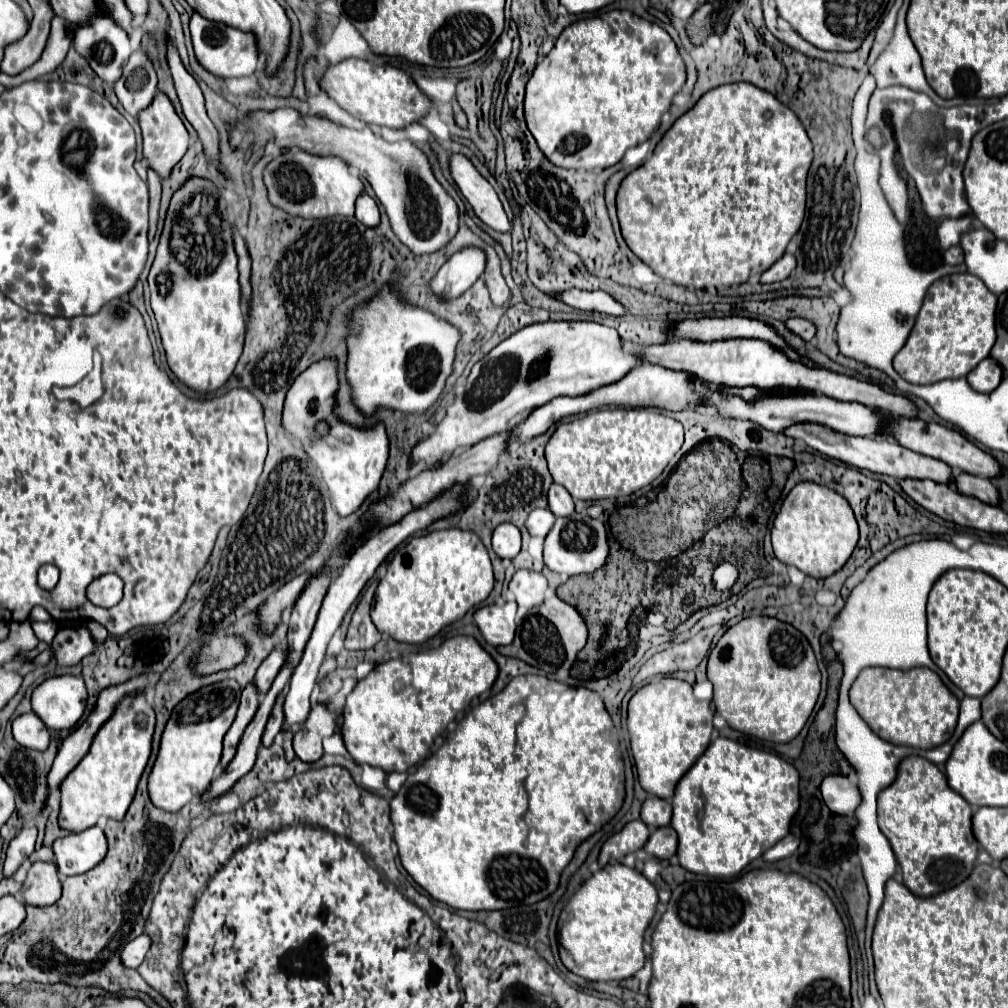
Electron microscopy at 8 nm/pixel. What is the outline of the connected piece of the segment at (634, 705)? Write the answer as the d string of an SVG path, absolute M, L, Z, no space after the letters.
M658 678L634 694L634 698L628 704L628 734L630 734L630 748L638 768L638 780L646 792L668 800L674 796L674 788L678 780L690 770L690 766L702 756L702 752L710 744L710 736L714 730L712 718L714 718L714 710L710 702L696 700L692 694L692 686L684 680Z

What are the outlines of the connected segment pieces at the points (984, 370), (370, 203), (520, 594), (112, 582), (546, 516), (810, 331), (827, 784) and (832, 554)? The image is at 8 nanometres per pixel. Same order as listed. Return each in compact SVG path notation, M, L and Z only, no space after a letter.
M986 358L966 378L976 392L992 392L1002 382L1002 374L1004 370L1000 368L1000 364L996 364L996 360L992 358Z
M362 194L356 202L356 218L368 226L368 228L376 228L380 224L380 212L378 212L378 206L376 202L368 196L368 194Z
M516 570L510 580L510 592L514 594L518 606L534 608L544 602L544 592L548 588L546 576L534 570Z
M116 574L96 578L94 584L88 586L86 596L96 606L114 606L122 598L122 580Z
M538 508L538 510L532 510L528 520L526 520L526 528L532 536L546 536L550 532L550 528L554 526L554 514L546 508Z
M790 318L786 320L786 326L796 332L798 336L802 336L806 342L810 342L814 336L816 336L816 326L810 322L810 320L804 320L804 318Z
M830 774L822 780L822 798L826 806L840 816L852 814L860 804L860 790L852 780L840 774Z
M800 482L782 502L770 534L774 554L780 562L792 564L812 578L826 578L838 572L854 552L858 542L858 524L846 498L826 486Z

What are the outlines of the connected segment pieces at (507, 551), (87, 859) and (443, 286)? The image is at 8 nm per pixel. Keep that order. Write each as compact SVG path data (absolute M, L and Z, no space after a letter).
M500 524L492 536L492 548L500 558L512 560L520 552L520 530L514 524Z
M98 826L80 834L70 834L54 840L52 852L60 876L76 876L94 868L106 854L108 842Z
M464 248L460 252L456 252L436 274L434 280L430 280L428 288L434 296L440 296L440 298L456 298L456 296L462 296L484 272L484 262L486 262L486 256L482 250L478 248Z

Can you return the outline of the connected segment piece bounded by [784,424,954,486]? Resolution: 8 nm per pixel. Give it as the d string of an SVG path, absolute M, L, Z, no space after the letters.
M794 424L792 428L786 428L784 434L790 436L790 438L796 438L796 440L804 440L816 452L830 456L834 460L840 460L848 466L860 468L860 470L886 474L886 476L892 476L896 480L904 480L904 478L924 480L924 478L928 478L928 480L952 486L954 474L952 474L952 468L948 464L944 464L936 458L924 456L924 454L916 454L916 452L900 446L896 440L890 440L890 438L856 438L856 436L832 432L830 428L824 428L820 424Z

